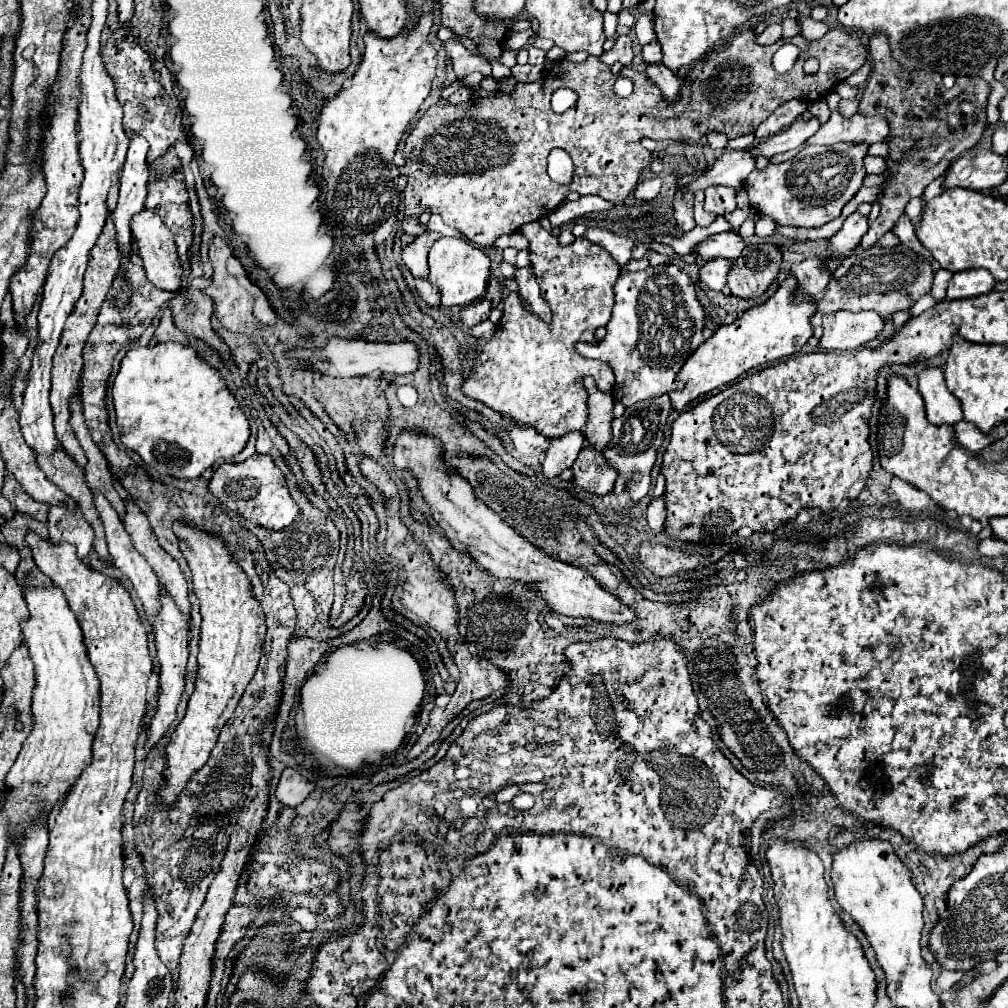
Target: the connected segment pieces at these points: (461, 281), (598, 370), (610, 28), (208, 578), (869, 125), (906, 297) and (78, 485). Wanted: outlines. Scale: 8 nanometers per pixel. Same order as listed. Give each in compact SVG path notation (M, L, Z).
M439 238L429 250L429 282L439 288L443 306L469 306L483 298L489 282L489 254L461 238Z
M539 222L521 226L521 234L529 240L531 266L543 300L551 308L551 322L523 312L517 294L508 294L503 318L493 338L477 342L477 356L461 390L465 396L487 404L505 418L533 426L547 438L563 438L567 432L583 430L587 420L587 394L579 386L579 380L593 376L605 394L613 388L615 378L611 368L605 362L579 356L573 344L593 342L595 328L609 322L613 286L621 274L621 266L607 250L587 238L577 238L573 244L561 246Z
M606 11L605 13L603 13L603 23L606 35L606 40L603 45L603 49L605 52L607 52L613 47L613 44L615 44L615 40L617 40L617 33L616 33L616 29L618 26L617 14L613 14Z
M175 524L175 534L181 538L181 550L183 550L183 556L191 568L191 574L193 574L193 592L199 598L203 622L201 622L201 640L199 640L199 654L197 654L199 670L197 670L197 680L195 680L195 692L189 698L185 718L175 728L171 742L165 748L165 752L167 752L167 770L165 770L167 786L161 790L161 800L167 804L175 802L177 794L189 782L191 774L197 772L207 762L223 724L233 714L239 698L243 696L245 686L249 684L249 680L251 680L251 676L259 664L261 644L265 640L265 630L267 630L265 628L265 614L263 614L259 602L253 598L249 578L231 560L231 554L225 548L223 540L209 536L205 532L199 532L195 528L189 528L187 524Z
M831 94L827 96L827 104L831 108L831 118L827 124L823 124L807 142L809 144L835 144L835 142L881 142L887 138L889 134L889 126L887 122L883 122L883 118L867 118L867 116L851 116L851 118L843 118L837 112L837 104L839 104L839 94Z
M871 246L863 252L855 252L845 258L839 268L831 274L827 284L827 294L817 300L817 314L831 314L839 310L863 312L875 310L881 318L889 318L893 312L907 310L931 288L933 268L921 256L917 256L907 246L897 248L877 248Z
M61 448L53 456L47 456L47 458L37 456L37 462L39 462L41 470L45 472L47 480L53 482L55 486L59 486L59 490L63 490L69 498L73 498L77 502L77 506L81 508L83 518L95 530L93 550L99 554L99 558L103 562L111 564L111 556L109 556L107 544L105 544L105 530L103 530L103 524L101 524L101 518L99 518L97 510L95 510L93 494L87 488L83 470Z

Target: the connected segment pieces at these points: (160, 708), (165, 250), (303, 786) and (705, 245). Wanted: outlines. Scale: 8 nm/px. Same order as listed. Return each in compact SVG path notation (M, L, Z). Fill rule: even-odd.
M161 592L161 612L159 612L159 620L155 624L155 648L157 648L157 660L159 660L159 696L157 696L157 710L151 718L149 730L147 730L149 750L153 750L157 746L161 736L173 724L175 714L177 714L177 704L179 704L183 688L185 688L185 664L187 664L187 656L189 656L189 650L187 650L189 632L187 632L187 622L183 622L183 620L185 618L177 610L175 602L165 592Z
M141 210L139 214L135 214L135 218L131 220L131 232L133 232L133 240L139 246L139 254L143 258L143 266L147 272L147 278L153 286L163 288L163 290L171 290L171 292L179 292L181 290L181 262L177 258L177 250L175 250L175 242L173 242L173 234L169 232L169 228L161 222L161 218L149 210Z
M285 768L281 774L281 780L277 784L275 796L277 796L277 800L283 800L285 806L297 808L309 796L309 792L313 788L315 788L315 784L305 780L297 770Z
M721 232L699 242L695 256L699 260L715 260L715 258L735 260L743 248L745 248L745 242L735 232Z

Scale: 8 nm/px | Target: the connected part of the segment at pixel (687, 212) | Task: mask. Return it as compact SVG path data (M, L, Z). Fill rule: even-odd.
M675 194L673 200L673 210L675 210L675 222L683 232L689 232L695 228L693 220L693 194Z

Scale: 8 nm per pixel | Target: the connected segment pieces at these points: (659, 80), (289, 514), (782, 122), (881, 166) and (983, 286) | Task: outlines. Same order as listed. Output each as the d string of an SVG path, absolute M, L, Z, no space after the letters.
M649 64L647 66L647 76L659 86L665 102L679 100L683 80L679 76L675 76L667 66L663 66L663 64L659 64L659 66L657 64Z
M251 456L241 464L221 464L209 482L209 492L233 514L251 520L269 530L287 528L299 514L297 504L289 496L285 478L273 464L271 456Z
M792 99L785 102L779 106L765 122L759 124L759 128L755 130L755 136L757 136L759 140L763 140L763 138L769 138L769 136L777 134L779 130L791 126L806 110L807 103L803 100Z
M866 156L864 158L864 167L869 174L881 174L887 170L886 162L880 156Z
M975 268L975 270L955 272L947 286L947 300L981 296L981 294L991 292L993 286L995 286L995 278L987 270Z

